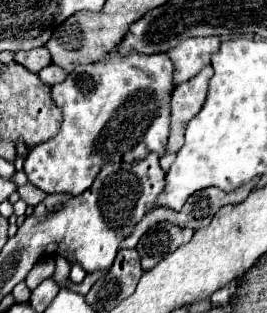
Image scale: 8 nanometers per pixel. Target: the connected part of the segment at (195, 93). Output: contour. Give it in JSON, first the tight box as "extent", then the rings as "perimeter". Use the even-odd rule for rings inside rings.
{"extent":[165,65,213,153],"perimeter":[[[207,65],[199,75],[193,79],[181,83],[173,89],[169,111],[171,111],[171,131],[169,131],[169,143],[165,145],[167,153],[177,153],[183,147],[183,135],[187,123],[201,111],[205,105],[205,95],[209,89],[209,79],[213,77],[213,67]]]}

